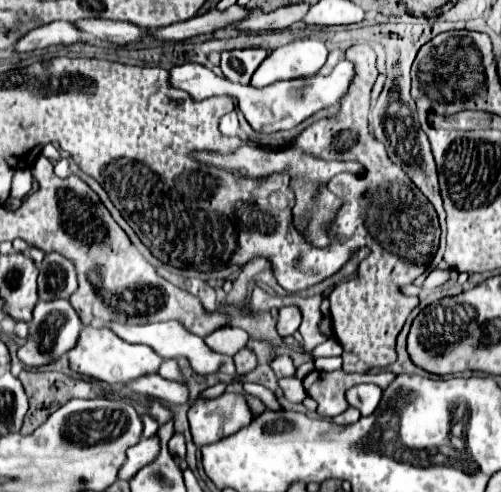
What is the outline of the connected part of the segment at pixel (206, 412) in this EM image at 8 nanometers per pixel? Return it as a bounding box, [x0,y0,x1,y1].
[188,394,252,448]

